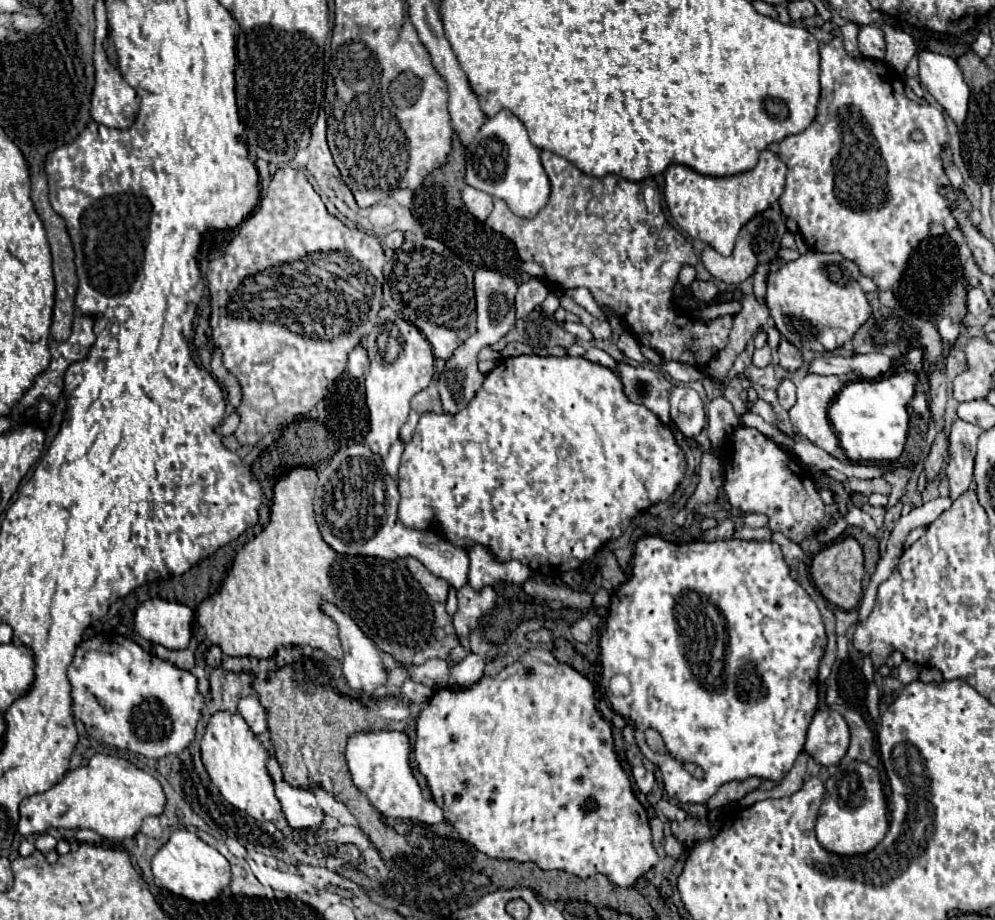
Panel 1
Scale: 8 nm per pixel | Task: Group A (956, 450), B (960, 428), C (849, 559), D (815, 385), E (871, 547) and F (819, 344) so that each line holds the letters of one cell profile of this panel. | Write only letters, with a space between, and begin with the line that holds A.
A B
C
D
E
F

